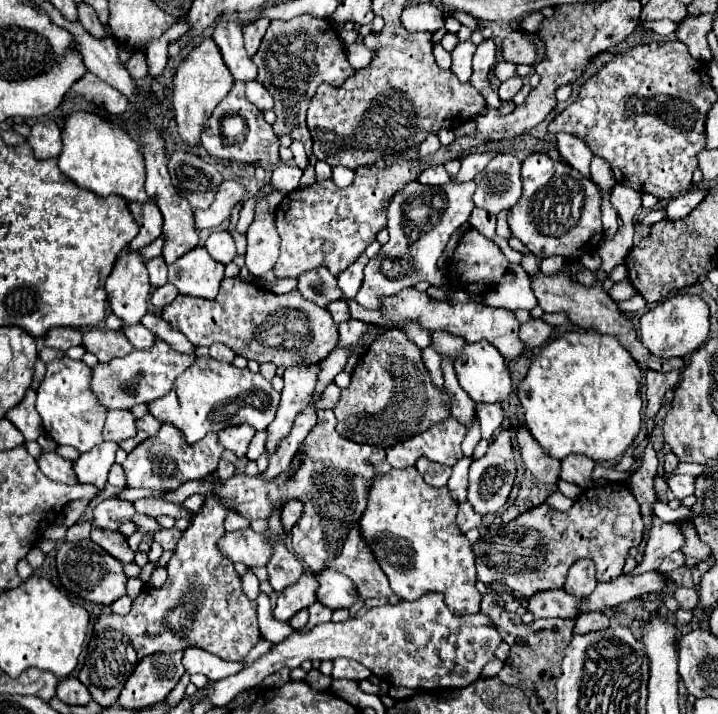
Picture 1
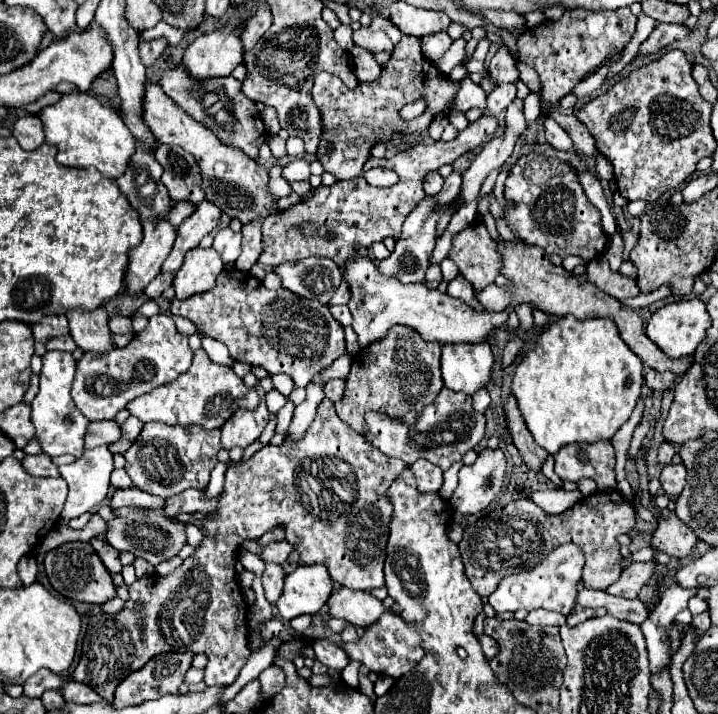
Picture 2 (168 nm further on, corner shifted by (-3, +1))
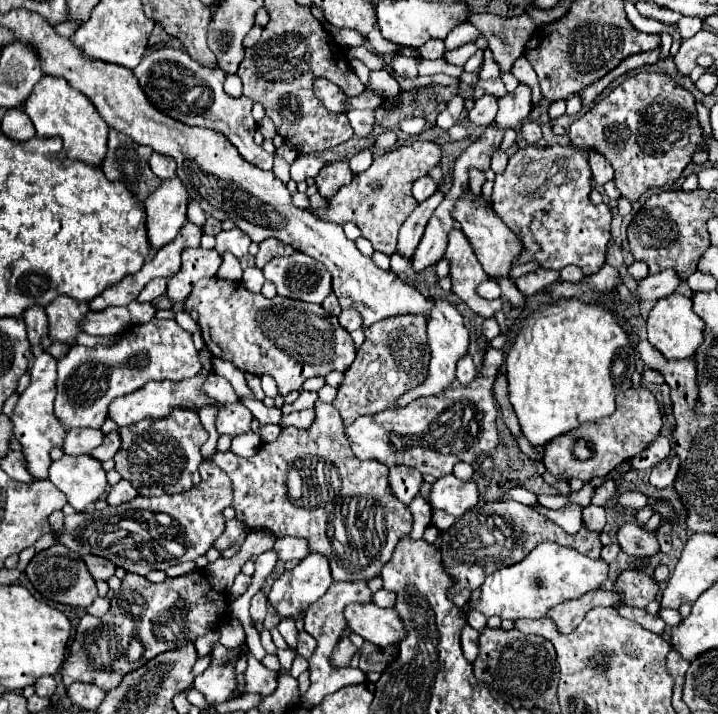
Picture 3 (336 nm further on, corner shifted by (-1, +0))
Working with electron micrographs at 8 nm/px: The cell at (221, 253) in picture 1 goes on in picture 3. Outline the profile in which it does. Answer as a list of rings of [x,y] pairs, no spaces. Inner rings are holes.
[[[235,226],[235,228],[229,230],[229,232],[219,232],[219,234],[217,234],[217,246],[215,246],[215,250],[217,250],[219,254],[231,252],[235,258],[241,258],[241,256],[247,254],[249,244],[251,244],[251,238],[249,238],[243,230],[239,230],[239,228]]]

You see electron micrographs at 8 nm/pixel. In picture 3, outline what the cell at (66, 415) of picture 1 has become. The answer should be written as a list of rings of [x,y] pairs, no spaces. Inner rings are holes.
[[[43,352],[33,362],[31,384],[19,396],[17,406],[15,406],[15,410],[9,418],[13,422],[13,434],[21,444],[21,452],[25,456],[27,470],[35,480],[47,478],[47,470],[49,470],[49,464],[51,464],[49,450],[55,448],[55,446],[61,446],[63,438],[65,438],[65,428],[61,428],[61,424],[57,424],[57,418],[53,416],[53,400],[55,400],[55,394],[57,394],[55,380],[57,380],[57,360],[51,354]]]

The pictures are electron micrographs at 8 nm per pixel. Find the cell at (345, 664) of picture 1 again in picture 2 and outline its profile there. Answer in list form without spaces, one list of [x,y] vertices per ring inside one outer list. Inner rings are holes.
[[[321,639],[321,641],[315,641],[315,657],[329,669],[335,669],[335,671],[343,671],[347,665],[349,665],[349,659],[345,655],[345,651],[341,647],[337,647],[335,643],[327,641],[327,639]]]

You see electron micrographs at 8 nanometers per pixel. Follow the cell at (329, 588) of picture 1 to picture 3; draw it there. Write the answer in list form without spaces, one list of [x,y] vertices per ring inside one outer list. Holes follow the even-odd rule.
[[[349,604],[345,608],[349,628],[363,640],[387,648],[405,640],[407,630],[395,608],[379,608],[377,604]]]

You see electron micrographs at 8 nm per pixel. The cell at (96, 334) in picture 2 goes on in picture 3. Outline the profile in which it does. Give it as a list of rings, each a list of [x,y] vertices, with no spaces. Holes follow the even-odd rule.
[[[57,296],[45,306],[45,314],[49,318],[49,338],[53,342],[73,342],[81,332],[77,324],[85,312],[89,312],[87,302],[77,302],[71,296]]]

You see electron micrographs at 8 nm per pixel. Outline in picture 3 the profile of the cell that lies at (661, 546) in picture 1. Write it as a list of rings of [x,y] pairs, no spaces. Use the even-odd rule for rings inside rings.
[[[604,590],[604,596],[600,592],[596,593],[597,591],[589,592],[581,600],[567,600],[565,604],[551,608],[545,616],[553,620],[559,634],[571,634],[581,624],[581,620],[585,618],[585,614],[593,608],[594,604],[607,607],[613,606],[619,600],[619,596],[613,594],[611,590]]]

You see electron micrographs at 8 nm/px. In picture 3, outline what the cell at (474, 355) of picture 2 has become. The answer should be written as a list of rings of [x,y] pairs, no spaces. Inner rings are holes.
[[[433,296],[435,306],[429,312],[427,318],[427,338],[429,338],[429,350],[431,350],[431,364],[429,364],[429,374],[427,378],[413,390],[409,390],[405,396],[397,398],[395,408],[405,408],[407,404],[411,404],[413,400],[417,400],[419,396],[429,396],[429,394],[437,394],[443,392],[453,380],[455,380],[455,364],[457,360],[467,354],[467,346],[469,346],[469,332],[463,326],[463,318],[461,314],[455,310],[455,306],[443,298],[443,296]]]

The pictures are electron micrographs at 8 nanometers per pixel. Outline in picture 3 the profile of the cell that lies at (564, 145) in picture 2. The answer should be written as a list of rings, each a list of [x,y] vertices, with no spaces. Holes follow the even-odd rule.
[[[525,120],[525,122],[521,124],[519,132],[521,132],[521,136],[523,136],[529,144],[535,144],[537,140],[541,140],[541,126],[539,126],[537,122],[533,122],[533,120]]]

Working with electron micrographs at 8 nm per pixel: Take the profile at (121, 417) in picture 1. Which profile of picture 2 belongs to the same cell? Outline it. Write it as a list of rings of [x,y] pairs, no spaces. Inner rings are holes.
[[[93,421],[87,431],[87,449],[109,445],[121,439],[121,427],[115,421]]]

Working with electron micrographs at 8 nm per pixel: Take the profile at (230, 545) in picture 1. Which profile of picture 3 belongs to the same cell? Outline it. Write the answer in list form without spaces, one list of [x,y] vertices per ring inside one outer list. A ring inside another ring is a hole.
[[[285,536],[279,538],[275,542],[275,550],[279,560],[287,562],[287,560],[303,560],[309,554],[309,544],[301,538],[293,538],[293,536]]]

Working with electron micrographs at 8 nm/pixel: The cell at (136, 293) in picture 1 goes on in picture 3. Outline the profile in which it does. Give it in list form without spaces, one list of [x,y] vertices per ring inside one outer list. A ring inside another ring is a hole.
[[[179,176],[161,180],[161,184],[149,194],[145,200],[145,212],[147,236],[153,250],[165,246],[177,236],[181,226],[187,222],[187,204],[189,194]]]

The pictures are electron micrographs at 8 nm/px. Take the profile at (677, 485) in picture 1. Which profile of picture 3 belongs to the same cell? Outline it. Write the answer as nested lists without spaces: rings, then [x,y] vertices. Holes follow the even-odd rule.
[[[675,454],[667,456],[661,464],[653,466],[651,468],[651,476],[649,476],[649,482],[655,486],[655,488],[667,488],[673,484],[675,476],[677,476],[677,470],[679,470],[679,460]]]

